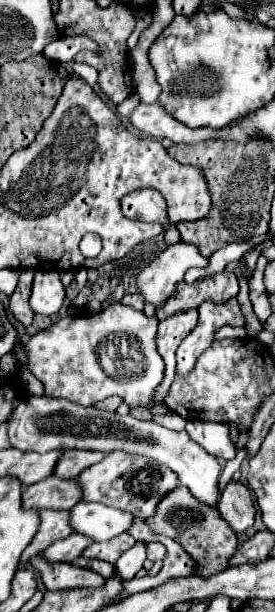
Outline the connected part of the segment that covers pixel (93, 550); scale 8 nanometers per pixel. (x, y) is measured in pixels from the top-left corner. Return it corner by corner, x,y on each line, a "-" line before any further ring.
125,533
125,535
117,535
117,539
109,539
109,541
103,541
103,543
91,543
83,551
83,557
101,559
101,561
107,561
107,563
115,565
119,555
133,545
135,545
135,539
129,533

